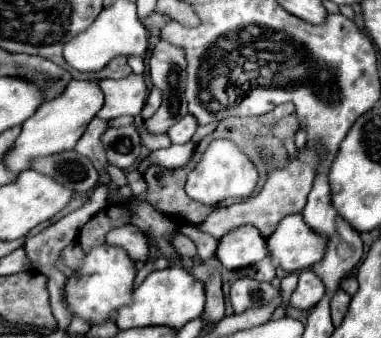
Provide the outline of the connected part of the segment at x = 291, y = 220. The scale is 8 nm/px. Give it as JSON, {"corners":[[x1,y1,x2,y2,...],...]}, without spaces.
{"corners":[[293,213,285,217,275,233,267,237,271,257,279,267,287,273,309,269,323,259,327,249,327,239,315,233,305,221,301,213]]}

